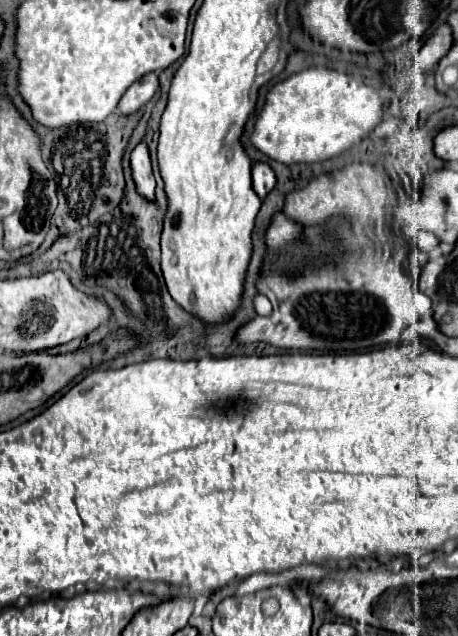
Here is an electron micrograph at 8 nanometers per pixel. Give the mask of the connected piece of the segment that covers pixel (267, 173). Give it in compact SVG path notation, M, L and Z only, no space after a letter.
M256 162L252 166L252 188L260 198L264 198L276 184L276 176L266 162Z

